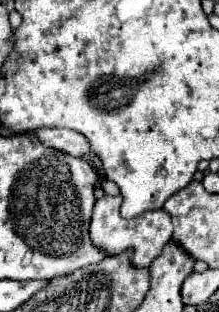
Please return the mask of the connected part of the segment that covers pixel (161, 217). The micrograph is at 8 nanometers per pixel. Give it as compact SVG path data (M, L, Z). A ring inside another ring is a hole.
M104 196L104 198L96 200L94 210L92 210L92 220L90 220L90 240L94 242L94 246L98 250L104 250L106 256L114 256L114 254L132 250L130 262L136 268L148 268L154 262L154 258L160 256L162 248L172 238L170 214L166 214L164 210L154 210L154 212L146 212L134 220L124 220L120 216L120 204L122 204L120 196Z

